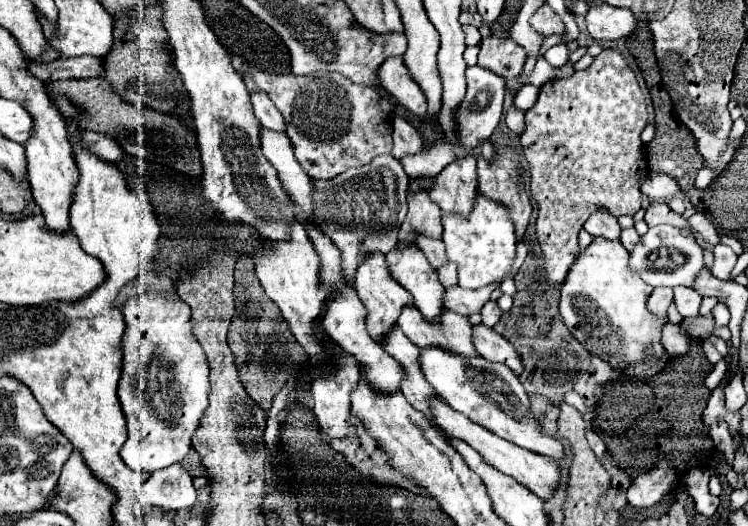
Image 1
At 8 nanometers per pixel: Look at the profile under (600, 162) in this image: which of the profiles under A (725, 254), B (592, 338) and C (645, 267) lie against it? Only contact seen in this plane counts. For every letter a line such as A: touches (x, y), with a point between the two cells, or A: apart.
A: apart
B: touches (571, 266)
C: apart

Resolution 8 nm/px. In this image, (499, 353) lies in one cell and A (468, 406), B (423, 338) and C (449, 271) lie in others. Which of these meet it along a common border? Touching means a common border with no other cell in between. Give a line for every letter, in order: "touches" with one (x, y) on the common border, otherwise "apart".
A: touches (500, 363)
B: touches (474, 343)
C: apart

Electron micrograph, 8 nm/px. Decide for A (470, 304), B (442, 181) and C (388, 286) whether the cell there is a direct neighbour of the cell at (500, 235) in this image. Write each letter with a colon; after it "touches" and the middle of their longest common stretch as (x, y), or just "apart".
A: touches (478, 288)
B: touches (459, 213)
C: apart

